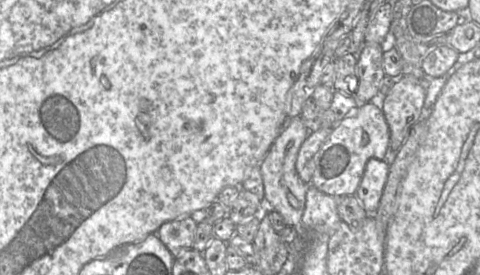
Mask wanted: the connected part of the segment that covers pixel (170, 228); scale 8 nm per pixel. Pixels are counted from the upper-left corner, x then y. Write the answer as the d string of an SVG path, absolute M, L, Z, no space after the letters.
M186 216L164 222L154 233L176 258L192 248L197 225L197 221L192 216Z

